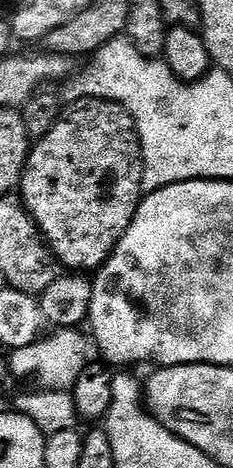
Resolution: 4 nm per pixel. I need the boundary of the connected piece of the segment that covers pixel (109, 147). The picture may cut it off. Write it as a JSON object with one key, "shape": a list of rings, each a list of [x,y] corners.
{"shape":[[[92,100],[84,109],[75,109],[71,114],[64,116],[49,131],[49,135],[38,138],[34,142],[35,146],[30,146],[27,154],[27,163],[23,166],[21,174],[21,190],[23,189],[22,204],[28,213],[38,225],[40,233],[49,242],[51,252],[55,254],[60,266],[66,267],[71,271],[97,271],[111,257],[112,251],[117,247],[117,243],[125,235],[125,231],[131,226],[131,220],[135,218],[135,212],[139,202],[143,200],[143,148],[139,145],[139,132],[135,130],[133,119],[122,107],[116,105],[114,101],[97,101]]]}

